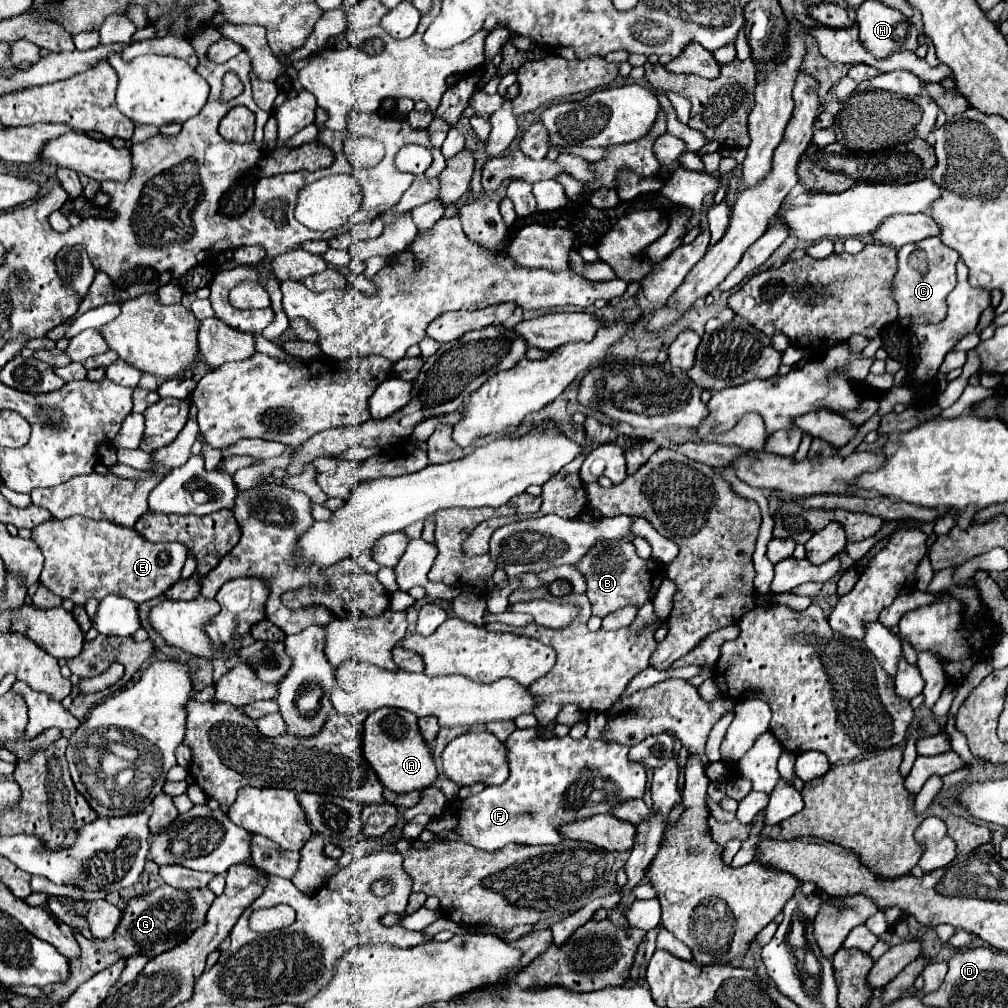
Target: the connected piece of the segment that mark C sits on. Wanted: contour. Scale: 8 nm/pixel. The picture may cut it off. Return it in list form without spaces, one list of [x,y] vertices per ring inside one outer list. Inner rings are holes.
[[[927,237],[919,243],[909,243],[899,249],[899,271],[895,275],[895,287],[893,297],[899,305],[899,321],[905,327],[911,327],[915,323],[939,323],[945,317],[945,297],[955,287],[955,265],[959,261],[959,253],[955,249],[949,249],[941,243],[939,237]]]

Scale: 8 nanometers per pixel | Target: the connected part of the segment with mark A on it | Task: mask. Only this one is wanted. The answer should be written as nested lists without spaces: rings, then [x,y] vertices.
[[[381,707],[375,713],[371,713],[365,721],[363,751],[365,751],[365,759],[377,773],[383,787],[395,793],[421,791],[433,785],[437,779],[437,767],[435,767],[429,745],[419,733],[417,717],[413,717],[413,713],[405,709]]]

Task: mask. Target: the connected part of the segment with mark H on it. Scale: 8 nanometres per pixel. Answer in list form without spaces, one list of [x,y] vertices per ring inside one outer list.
[[[865,1],[857,11],[857,23],[859,23],[859,41],[873,53],[873,57],[889,57],[889,53],[895,51],[915,51],[917,49],[917,27],[911,27],[909,21],[903,19],[903,15],[897,9],[885,7],[879,1]]]

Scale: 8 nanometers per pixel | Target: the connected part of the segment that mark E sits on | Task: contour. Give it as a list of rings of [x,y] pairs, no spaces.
[[[85,517],[41,523],[31,531],[29,539],[43,553],[41,583],[55,595],[71,599],[75,605],[85,605],[89,597],[103,599],[109,593],[135,603],[159,597],[179,581],[187,559],[187,547],[181,543],[147,543],[135,529]]]

